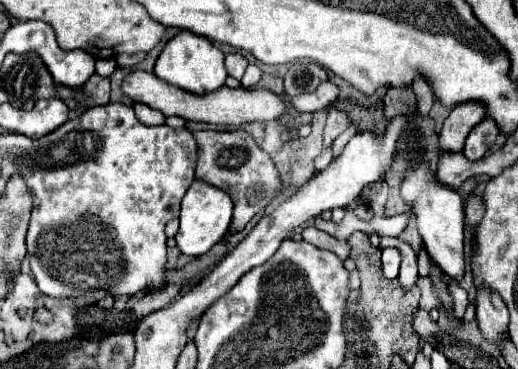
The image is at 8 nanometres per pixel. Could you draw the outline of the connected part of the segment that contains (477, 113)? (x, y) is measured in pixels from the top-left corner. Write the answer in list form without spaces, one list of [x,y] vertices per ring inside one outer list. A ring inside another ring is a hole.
[[[466,102],[452,108],[440,132],[440,152],[460,152],[468,132],[484,118],[484,106],[476,102]]]

